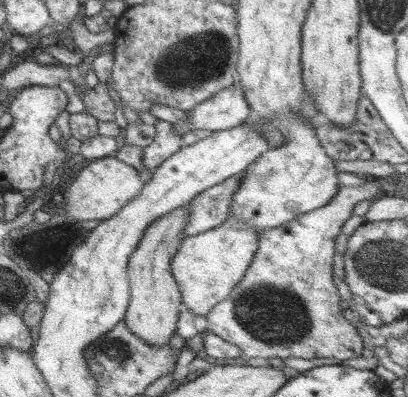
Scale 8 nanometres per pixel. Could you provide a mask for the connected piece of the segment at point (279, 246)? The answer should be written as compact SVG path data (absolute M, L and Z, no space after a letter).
M370 178L360 186L344 186L326 205L311 210L294 221L286 222L274 229L258 233L258 249L250 261L242 280L234 286L228 297L219 302L208 314L206 320L210 332L238 346L243 359L270 358L336 358L346 360L362 354L364 342L356 326L352 326L340 308L340 295L334 284L334 244L341 233L344 223L353 216L354 206L358 202L368 202L384 196L385 192L378 178Z

